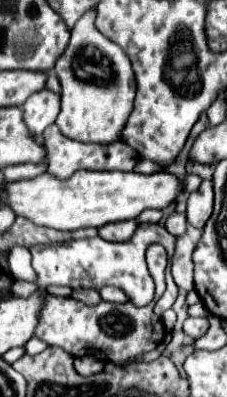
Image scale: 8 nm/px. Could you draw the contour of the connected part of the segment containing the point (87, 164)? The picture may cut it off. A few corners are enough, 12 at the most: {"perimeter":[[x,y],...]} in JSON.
{"perimeter":[[43,135],[49,173],[71,177],[79,169],[133,171],[135,149]]}

